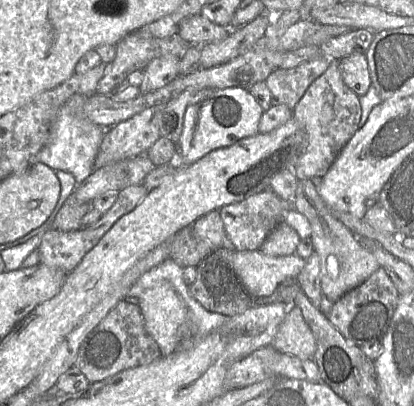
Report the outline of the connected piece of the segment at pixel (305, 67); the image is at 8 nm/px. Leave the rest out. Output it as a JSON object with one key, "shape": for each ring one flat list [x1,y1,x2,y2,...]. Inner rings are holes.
{"shape":[[321,56,313,60,303,62,299,66,289,69,277,69,265,80,267,88,272,94,271,103,273,106,284,104,290,109,294,109,303,97,309,86,321,76,330,66,331,59]]}

